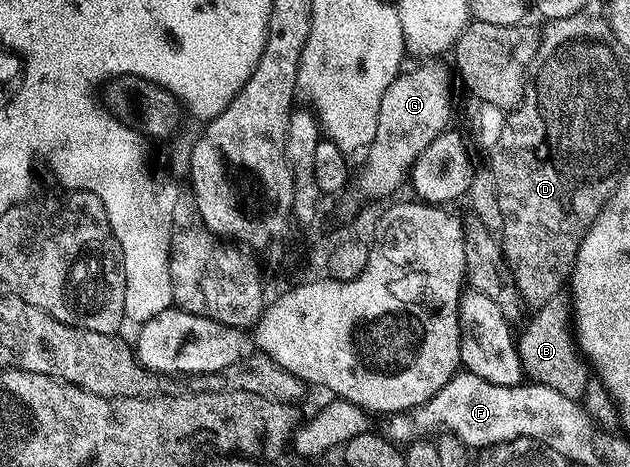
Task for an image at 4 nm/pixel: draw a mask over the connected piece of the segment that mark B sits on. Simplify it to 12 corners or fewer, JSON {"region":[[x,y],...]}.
{"region":[[565,293],[516,338],[523,375],[580,400],[592,370]]}

